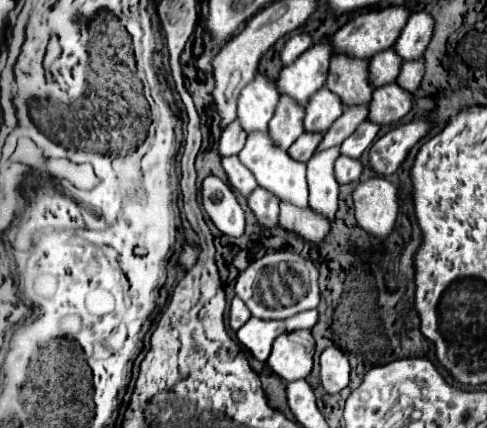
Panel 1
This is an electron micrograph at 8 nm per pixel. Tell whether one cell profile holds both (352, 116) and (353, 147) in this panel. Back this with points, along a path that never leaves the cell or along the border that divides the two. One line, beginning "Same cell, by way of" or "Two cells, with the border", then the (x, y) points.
Two cells, with the border (340, 145), (345, 142), (345, 139), (349, 138), (349, 135), (352, 135), (357, 130), (357, 127), (360, 127), (362, 122), (368, 120)

